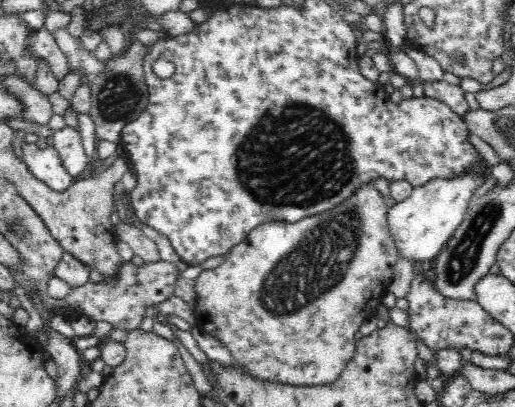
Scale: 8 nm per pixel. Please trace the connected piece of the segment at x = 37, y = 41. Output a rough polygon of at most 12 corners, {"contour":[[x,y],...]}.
{"contour":[[44,28],[30,35],[27,48],[47,60],[57,80],[70,73],[68,59]]}

